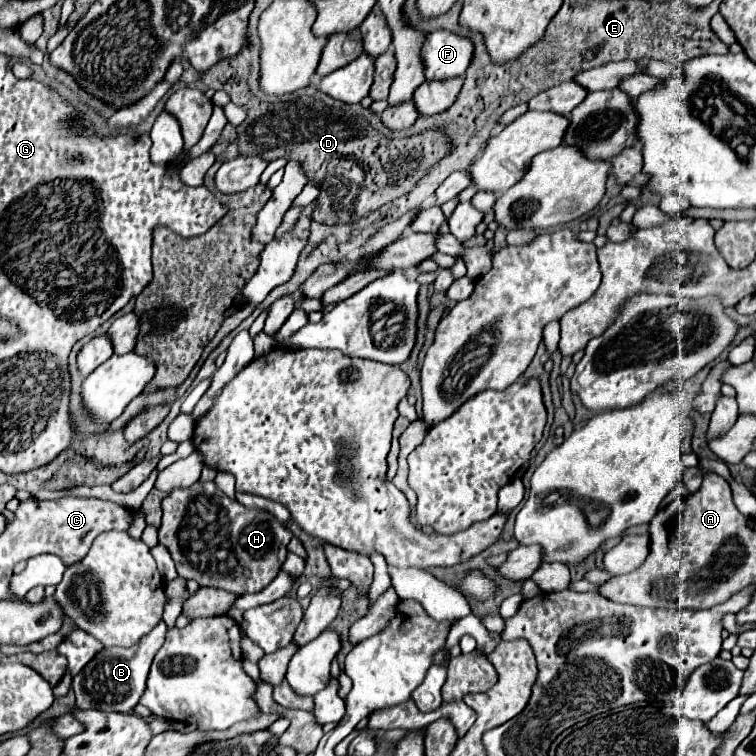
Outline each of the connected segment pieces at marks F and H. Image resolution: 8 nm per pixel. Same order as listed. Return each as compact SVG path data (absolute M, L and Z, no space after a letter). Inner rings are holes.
M435 30L423 44L425 78L445 80L465 74L473 58L473 42L451 30Z
M197 480L193 486L171 490L163 498L159 544L173 556L179 576L195 580L199 586L215 586L239 596L259 592L279 574L291 538L293 534L273 514L241 506L225 496L215 482Z

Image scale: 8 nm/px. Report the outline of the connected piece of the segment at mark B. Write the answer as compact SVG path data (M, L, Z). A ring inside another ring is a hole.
M157 624L157 628L153 628L153 632L141 638L133 648L103 648L77 676L73 676L73 692L77 698L75 706L83 710L95 708L103 712L131 712L145 692L149 666L165 640L165 632L167 626Z

